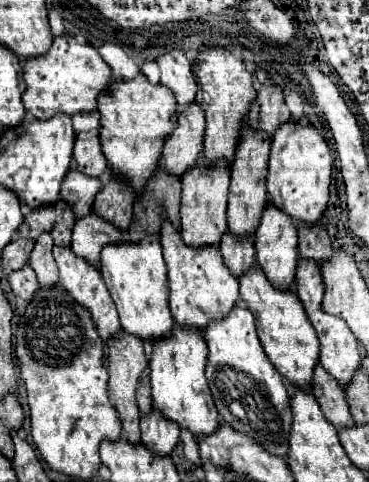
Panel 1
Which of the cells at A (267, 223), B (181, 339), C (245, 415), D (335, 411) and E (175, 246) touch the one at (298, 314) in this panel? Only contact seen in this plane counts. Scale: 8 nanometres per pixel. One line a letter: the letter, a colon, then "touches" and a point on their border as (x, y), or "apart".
A: touches (269, 279)
B: apart
C: touches (261, 345)
D: touches (311, 376)
E: touches (238, 289)

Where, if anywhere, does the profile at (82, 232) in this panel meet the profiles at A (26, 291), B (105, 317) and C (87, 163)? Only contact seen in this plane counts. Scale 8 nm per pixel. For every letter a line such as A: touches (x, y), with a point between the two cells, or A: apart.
A: apart
B: touches (82, 257)
C: apart

